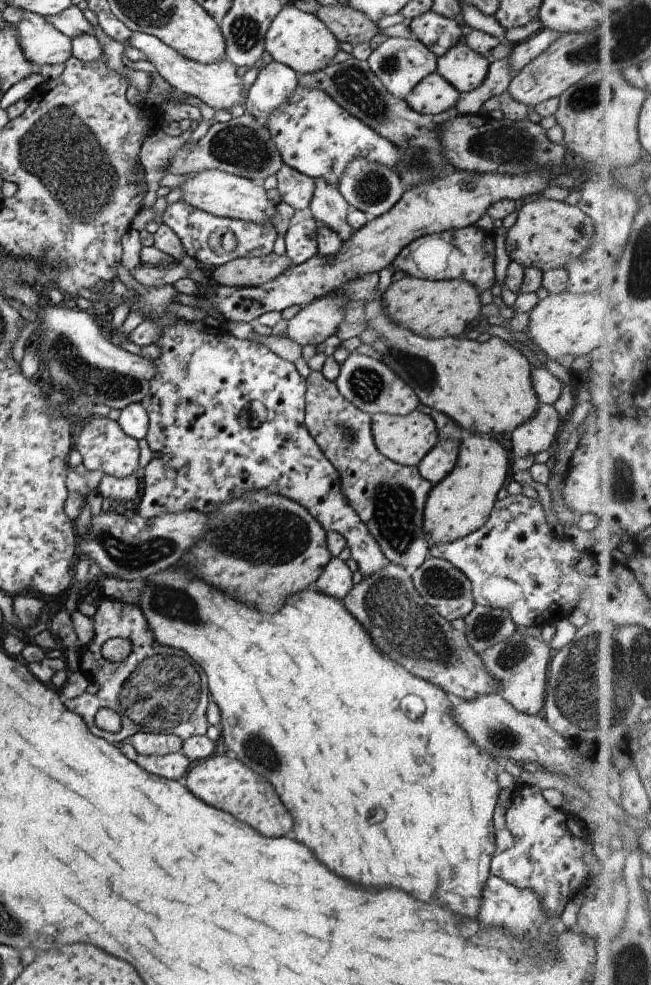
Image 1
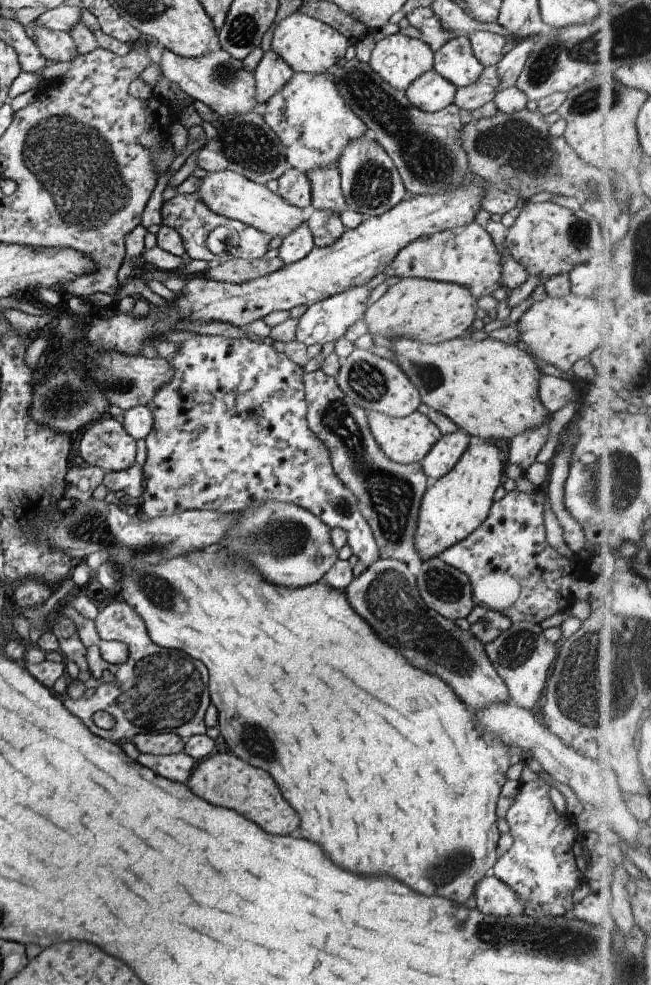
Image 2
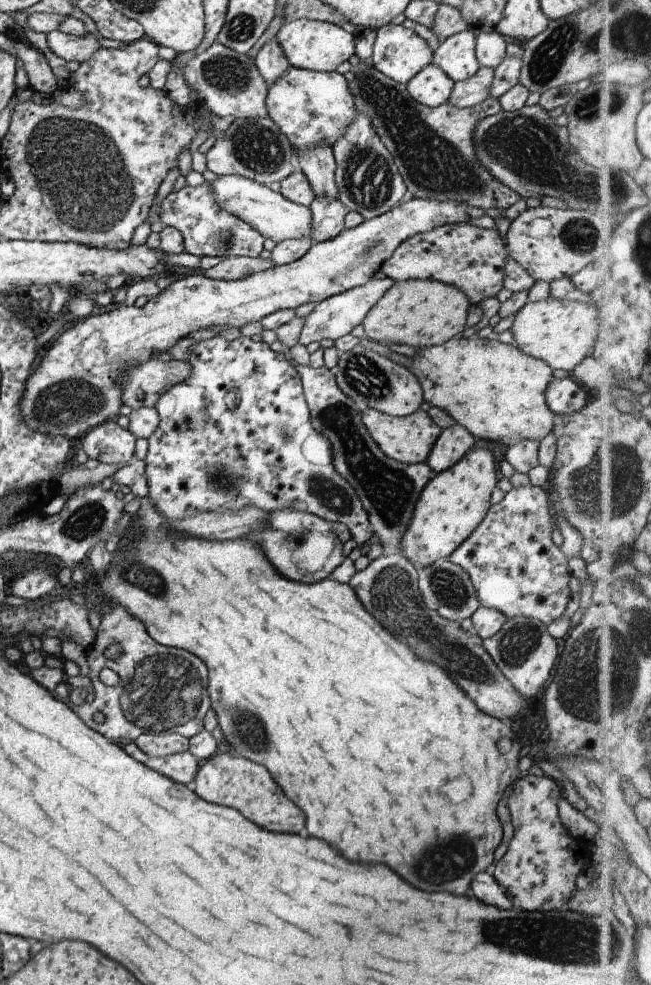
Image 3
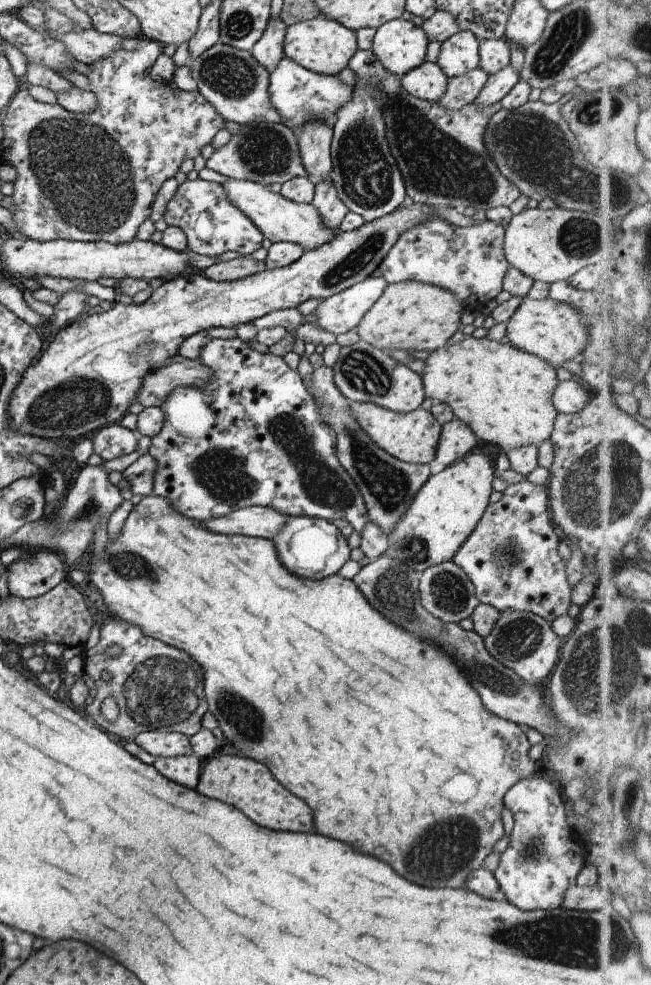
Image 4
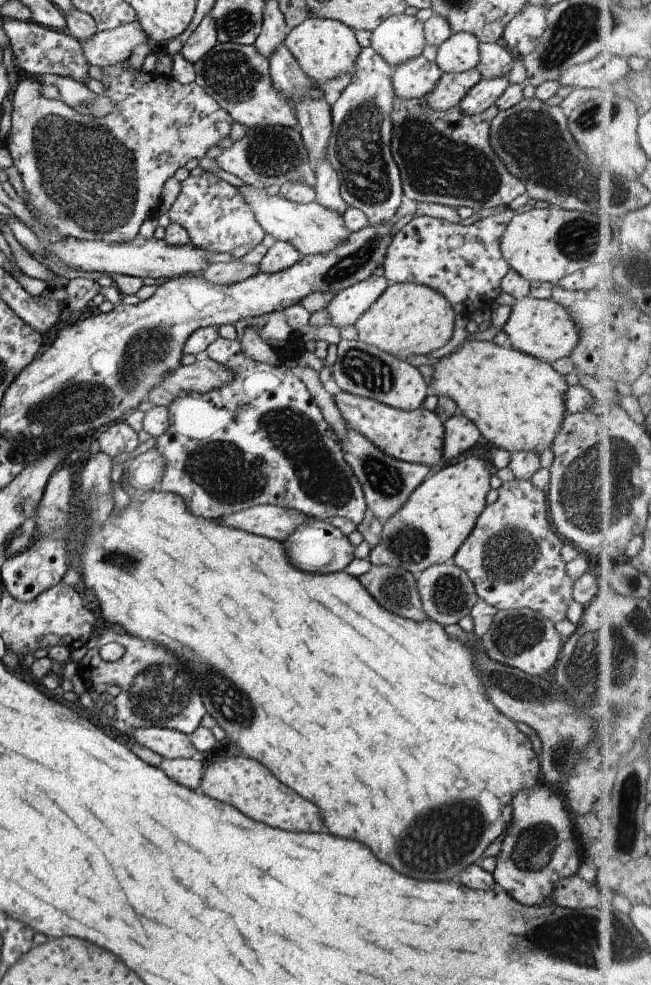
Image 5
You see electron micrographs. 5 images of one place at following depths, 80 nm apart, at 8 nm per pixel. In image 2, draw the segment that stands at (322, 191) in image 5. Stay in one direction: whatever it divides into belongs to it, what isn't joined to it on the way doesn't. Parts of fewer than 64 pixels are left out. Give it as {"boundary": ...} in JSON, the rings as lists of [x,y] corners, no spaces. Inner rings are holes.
{"boundary":[[[314,209],[306,223],[319,247],[331,246],[346,230],[341,215],[327,210]]]}

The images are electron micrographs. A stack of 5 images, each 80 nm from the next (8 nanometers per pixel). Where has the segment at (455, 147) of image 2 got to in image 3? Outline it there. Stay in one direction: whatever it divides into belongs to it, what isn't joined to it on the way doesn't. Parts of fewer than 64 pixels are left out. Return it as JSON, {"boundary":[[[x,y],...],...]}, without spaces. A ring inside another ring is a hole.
{"boundary":[[[371,59],[359,66],[351,65],[343,75],[354,95],[356,110],[371,118],[377,135],[393,156],[404,184],[414,198],[463,203],[466,207],[477,206],[484,210],[502,210],[518,202],[519,194],[500,184],[482,166],[473,141],[478,123],[502,110],[499,99],[488,97],[466,108],[448,102],[429,107],[416,102],[405,84],[376,69]]]}

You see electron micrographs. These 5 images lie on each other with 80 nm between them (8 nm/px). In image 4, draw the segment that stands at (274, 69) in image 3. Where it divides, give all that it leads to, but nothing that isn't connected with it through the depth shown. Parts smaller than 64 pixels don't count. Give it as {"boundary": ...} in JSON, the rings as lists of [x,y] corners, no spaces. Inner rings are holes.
{"boundary":[[[269,19],[265,31],[252,48],[254,58],[268,70],[272,70],[280,62],[287,24],[282,19]]]}

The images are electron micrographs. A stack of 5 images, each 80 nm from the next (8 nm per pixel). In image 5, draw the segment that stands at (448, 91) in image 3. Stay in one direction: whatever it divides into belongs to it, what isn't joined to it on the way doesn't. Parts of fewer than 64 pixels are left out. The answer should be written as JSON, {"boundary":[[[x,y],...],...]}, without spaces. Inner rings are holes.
{"boundary":[[[423,55],[411,58],[408,62],[403,62],[394,68],[393,76],[393,87],[395,90],[395,96],[401,99],[420,99],[426,93],[432,90],[436,81],[442,74],[441,68],[436,62],[428,61]]]}

